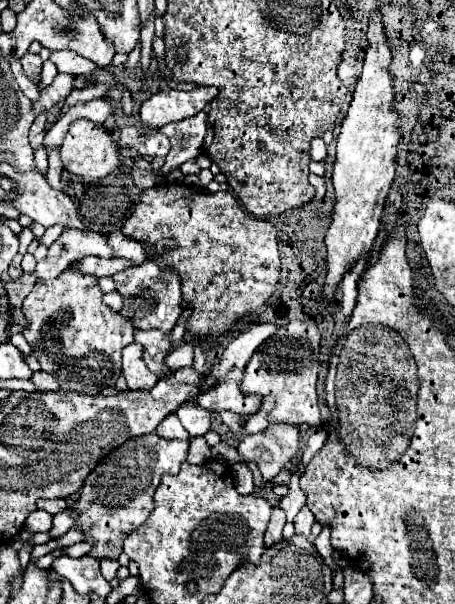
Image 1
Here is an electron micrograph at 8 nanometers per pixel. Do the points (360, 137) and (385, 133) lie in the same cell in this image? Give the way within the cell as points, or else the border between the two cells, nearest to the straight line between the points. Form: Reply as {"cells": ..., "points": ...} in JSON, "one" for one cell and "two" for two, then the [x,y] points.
{"cells":"one","points":[[373,131]]}

